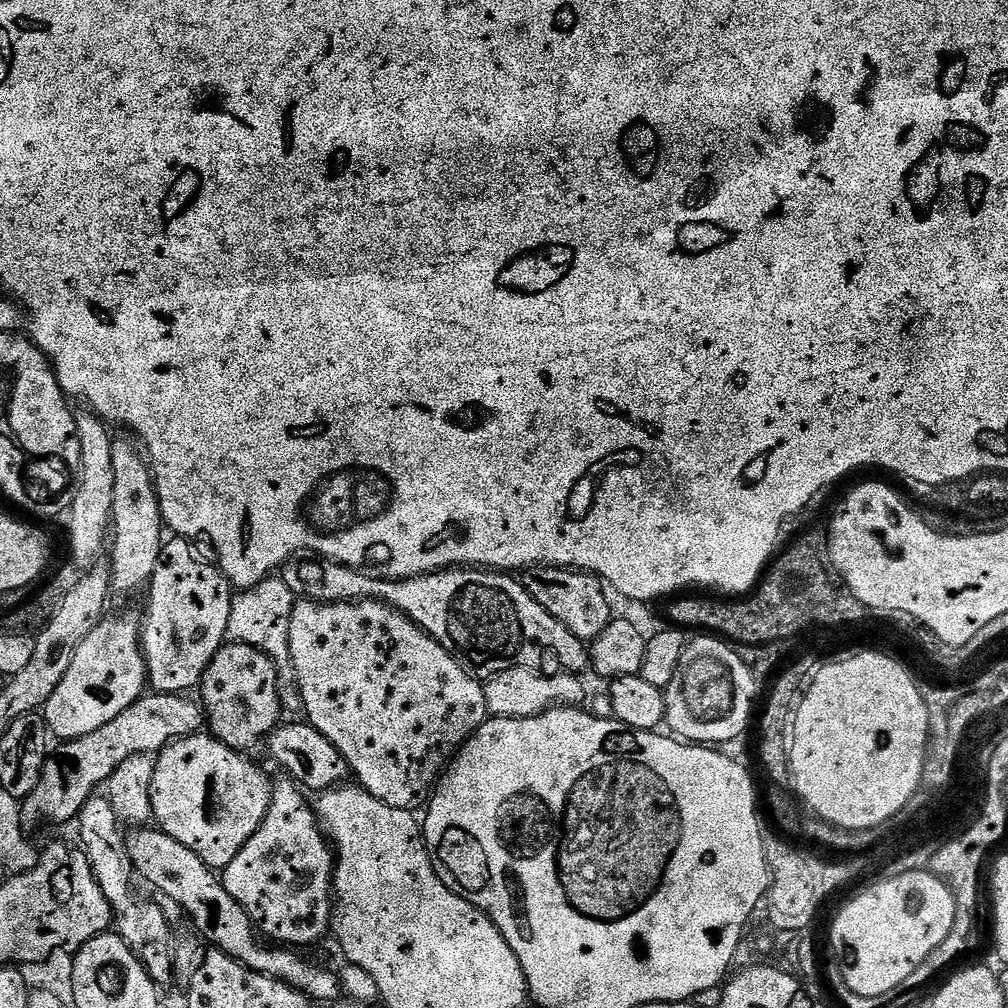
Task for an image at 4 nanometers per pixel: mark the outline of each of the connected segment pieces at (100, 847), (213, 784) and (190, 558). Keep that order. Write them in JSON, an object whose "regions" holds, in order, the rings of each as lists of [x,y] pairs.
{"regions":[[[[94,795],[86,802],[86,806],[82,806],[79,824],[79,847],[94,870],[98,886],[102,886],[102,894],[106,894],[106,902],[110,902],[115,931],[132,947],[133,954],[144,963],[144,969],[157,986],[170,983],[176,971],[176,957],[172,948],[173,925],[169,924],[162,910],[151,899],[144,897],[143,900],[138,893],[132,892],[134,869],[128,853],[126,832],[114,814],[114,806],[110,806],[107,795]]],[[[211,734],[173,740],[155,757],[152,783],[155,823],[159,831],[182,842],[186,850],[194,850],[207,868],[228,868],[268,813],[273,781],[268,781],[267,774],[248,759],[252,758],[234,751]]],[[[168,538],[160,549],[158,566],[152,575],[152,582],[147,589],[148,613],[142,616],[142,647],[144,660],[148,664],[148,684],[157,693],[187,693],[187,688],[195,689],[204,671],[216,656],[219,648],[223,648],[228,634],[230,622],[230,606],[234,589],[232,583],[224,577],[215,563],[207,564],[196,557],[191,543],[183,538]]]]}

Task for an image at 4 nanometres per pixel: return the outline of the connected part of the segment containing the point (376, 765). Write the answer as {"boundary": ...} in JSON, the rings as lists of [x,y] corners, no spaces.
{"boundary":[[[297,599],[290,618],[289,636],[290,668],[296,671],[296,684],[303,710],[308,711],[307,723],[320,731],[343,754],[349,769],[357,776],[359,787],[374,798],[386,802],[386,806],[401,808],[407,812],[423,809],[427,805],[443,771],[448,767],[453,756],[460,751],[473,732],[477,732],[489,719],[484,684],[477,677],[464,669],[463,663],[453,653],[438,643],[434,637],[419,628],[404,613],[384,604],[380,600],[357,600],[343,604],[319,604],[317,600]]]}

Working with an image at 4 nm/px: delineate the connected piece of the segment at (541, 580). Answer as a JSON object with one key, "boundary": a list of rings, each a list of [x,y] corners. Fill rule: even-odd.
{"boundary":[[[537,566],[523,573],[522,583],[529,594],[535,598],[550,615],[556,619],[570,634],[585,642],[597,640],[614,619],[612,604],[608,601],[606,585],[598,576],[590,572],[578,572],[571,568],[554,568]]]}

